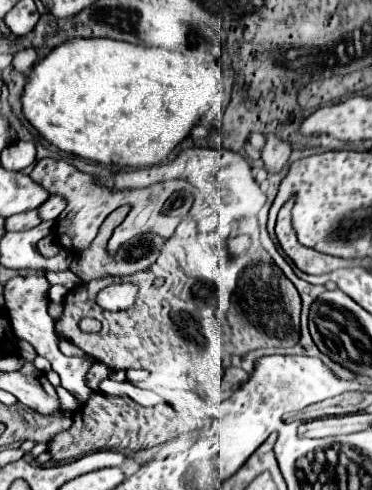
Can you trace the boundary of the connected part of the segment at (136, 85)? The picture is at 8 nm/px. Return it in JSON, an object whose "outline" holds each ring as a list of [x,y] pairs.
{"outline":[[[75,38],[53,48],[35,64],[21,102],[27,120],[59,150],[101,164],[147,168],[163,164],[173,148],[191,134],[191,128],[211,110],[217,92],[217,76],[181,52],[109,38]]]}

